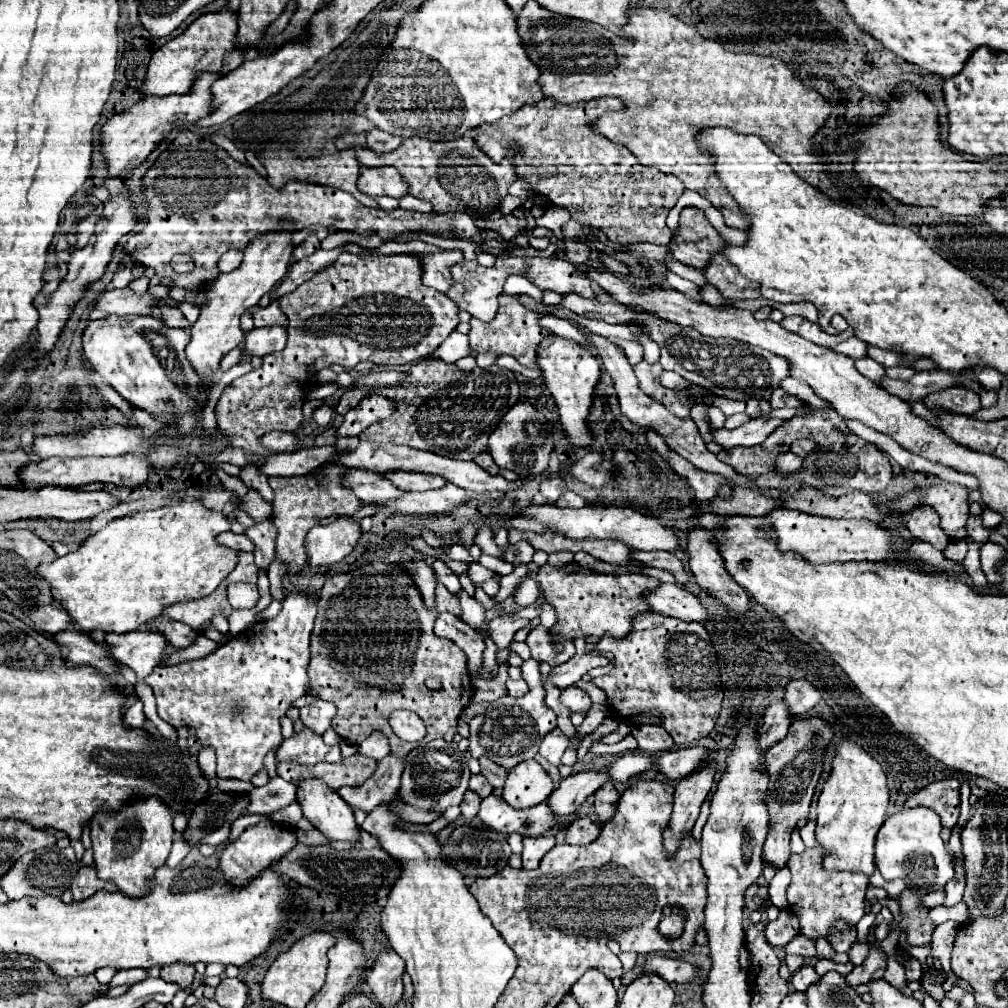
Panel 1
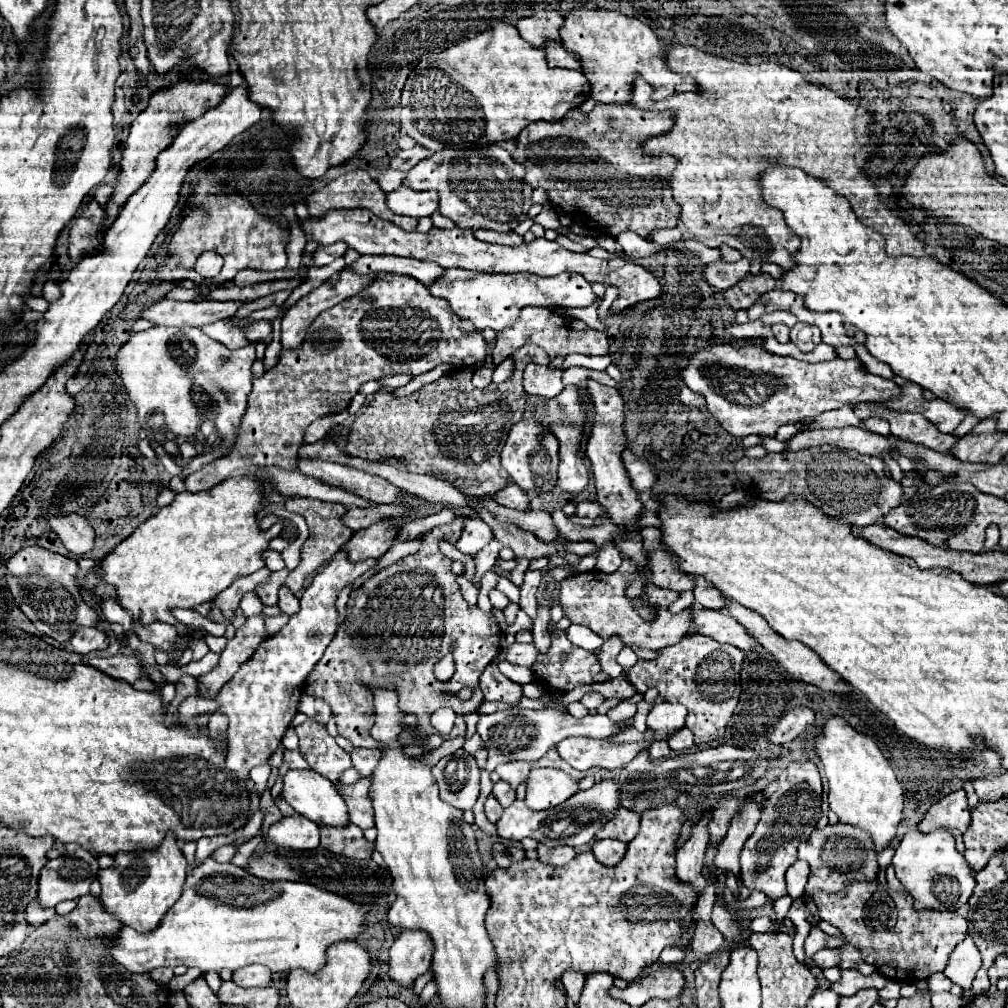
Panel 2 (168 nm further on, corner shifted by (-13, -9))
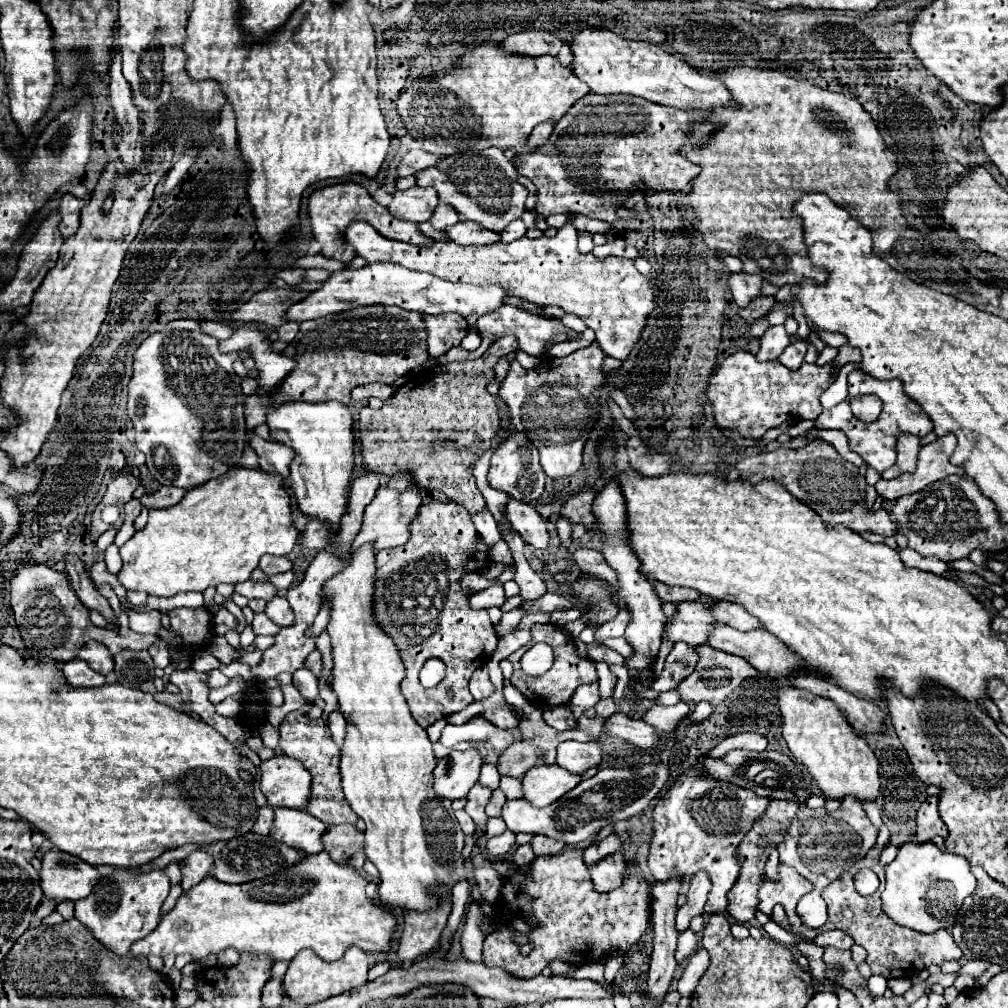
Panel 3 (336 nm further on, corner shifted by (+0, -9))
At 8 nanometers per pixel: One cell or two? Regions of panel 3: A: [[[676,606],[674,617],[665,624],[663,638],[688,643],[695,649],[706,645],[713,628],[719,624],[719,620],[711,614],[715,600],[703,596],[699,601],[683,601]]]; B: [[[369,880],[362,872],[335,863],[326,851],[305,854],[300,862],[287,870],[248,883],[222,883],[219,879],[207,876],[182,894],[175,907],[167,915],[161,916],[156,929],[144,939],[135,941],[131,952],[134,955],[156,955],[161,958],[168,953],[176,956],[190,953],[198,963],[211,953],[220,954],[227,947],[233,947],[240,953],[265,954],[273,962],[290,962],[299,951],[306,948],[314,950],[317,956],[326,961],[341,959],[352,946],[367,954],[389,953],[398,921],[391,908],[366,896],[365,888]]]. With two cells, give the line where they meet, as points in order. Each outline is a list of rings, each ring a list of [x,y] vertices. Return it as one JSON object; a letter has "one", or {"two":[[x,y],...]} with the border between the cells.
{"A":"one","B":"one"}

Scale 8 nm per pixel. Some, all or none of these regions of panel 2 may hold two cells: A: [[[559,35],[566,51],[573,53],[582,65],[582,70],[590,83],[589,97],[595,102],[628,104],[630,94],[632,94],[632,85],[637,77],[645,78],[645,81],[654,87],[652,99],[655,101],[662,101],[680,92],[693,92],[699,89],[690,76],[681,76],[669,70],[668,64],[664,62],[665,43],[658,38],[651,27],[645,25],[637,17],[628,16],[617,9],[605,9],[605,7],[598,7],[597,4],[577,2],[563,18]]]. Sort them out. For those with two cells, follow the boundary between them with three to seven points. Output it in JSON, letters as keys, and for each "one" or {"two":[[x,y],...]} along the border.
{"A":"one"}

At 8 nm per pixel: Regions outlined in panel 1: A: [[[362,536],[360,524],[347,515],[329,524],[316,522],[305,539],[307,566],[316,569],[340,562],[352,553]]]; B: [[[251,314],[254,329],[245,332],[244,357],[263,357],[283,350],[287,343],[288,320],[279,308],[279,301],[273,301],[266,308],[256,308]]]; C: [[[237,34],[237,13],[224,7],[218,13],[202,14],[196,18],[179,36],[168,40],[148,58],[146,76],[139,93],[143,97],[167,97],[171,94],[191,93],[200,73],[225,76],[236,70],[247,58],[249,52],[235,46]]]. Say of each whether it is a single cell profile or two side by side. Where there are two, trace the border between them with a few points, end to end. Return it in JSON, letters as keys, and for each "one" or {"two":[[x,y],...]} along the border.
{"A":"one","B":{"two":[[286,327],[282,323],[275,322],[271,325],[254,328]]},"C":"one"}

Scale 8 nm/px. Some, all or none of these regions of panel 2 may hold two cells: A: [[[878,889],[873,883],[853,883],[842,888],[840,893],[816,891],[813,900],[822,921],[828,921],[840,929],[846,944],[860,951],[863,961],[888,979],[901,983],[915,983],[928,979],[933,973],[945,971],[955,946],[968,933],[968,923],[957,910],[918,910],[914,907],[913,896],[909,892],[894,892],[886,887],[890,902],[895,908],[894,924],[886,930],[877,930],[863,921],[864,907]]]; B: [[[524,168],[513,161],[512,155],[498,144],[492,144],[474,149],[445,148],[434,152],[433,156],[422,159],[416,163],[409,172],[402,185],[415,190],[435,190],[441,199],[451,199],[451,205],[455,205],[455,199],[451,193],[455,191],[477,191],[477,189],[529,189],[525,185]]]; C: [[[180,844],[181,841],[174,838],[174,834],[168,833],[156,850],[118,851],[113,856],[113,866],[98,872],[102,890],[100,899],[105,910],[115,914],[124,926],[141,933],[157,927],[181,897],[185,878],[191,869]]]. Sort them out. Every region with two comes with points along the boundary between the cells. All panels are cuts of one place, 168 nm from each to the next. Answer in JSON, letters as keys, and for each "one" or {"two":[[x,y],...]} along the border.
{"A":"one","B":"one","C":"one"}

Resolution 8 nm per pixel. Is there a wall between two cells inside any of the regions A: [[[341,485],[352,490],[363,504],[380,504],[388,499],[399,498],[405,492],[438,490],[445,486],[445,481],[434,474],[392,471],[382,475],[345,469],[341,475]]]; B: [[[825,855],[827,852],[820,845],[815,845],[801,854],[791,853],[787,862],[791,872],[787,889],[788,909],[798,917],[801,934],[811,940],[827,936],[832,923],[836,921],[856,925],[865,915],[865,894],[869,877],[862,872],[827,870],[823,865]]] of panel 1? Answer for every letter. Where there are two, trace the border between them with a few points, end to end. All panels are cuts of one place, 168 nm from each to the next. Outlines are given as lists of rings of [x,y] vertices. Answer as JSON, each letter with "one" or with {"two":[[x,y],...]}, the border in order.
{"A":{"two":[[382,476],[387,478],[397,488],[405,491]]},"B":"one"}

